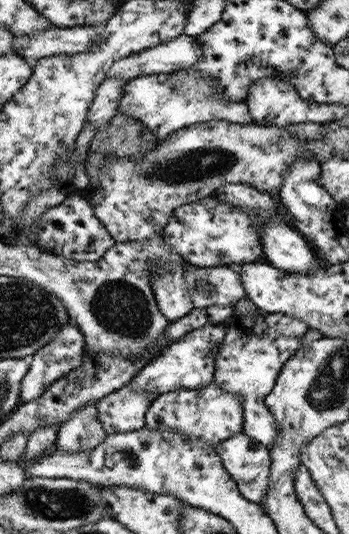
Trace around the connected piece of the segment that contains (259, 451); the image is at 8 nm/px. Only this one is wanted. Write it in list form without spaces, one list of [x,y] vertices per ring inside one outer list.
[[[240,433],[218,444],[216,454],[244,499],[257,504],[266,499],[272,465],[268,447]]]

